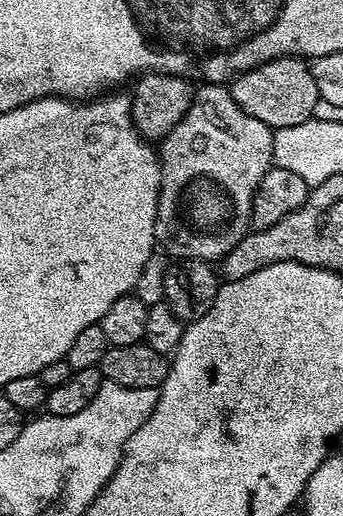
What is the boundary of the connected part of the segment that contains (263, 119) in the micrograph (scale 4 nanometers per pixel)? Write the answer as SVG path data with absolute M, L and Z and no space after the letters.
M280 57L245 73L238 73L228 88L235 103L267 128L276 131L295 127L298 123L314 120L313 112L319 100L315 75L310 66L308 60L299 57Z

